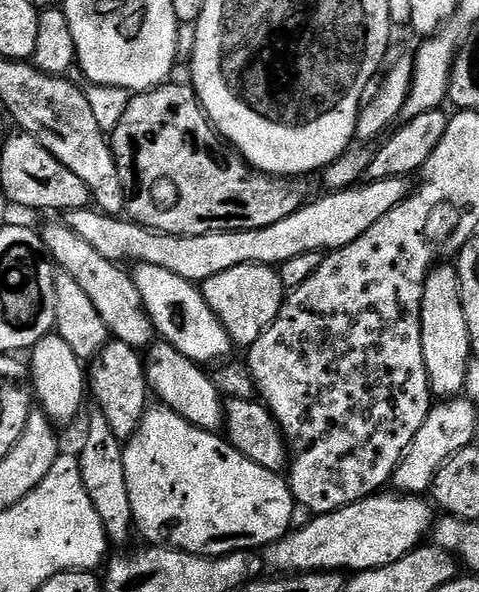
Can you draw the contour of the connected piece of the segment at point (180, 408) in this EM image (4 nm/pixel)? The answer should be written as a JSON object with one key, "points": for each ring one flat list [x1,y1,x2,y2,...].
{"points":[[154,342,145,355,147,386,160,404,180,415,189,425,202,431,222,432,225,427,225,400,219,394,214,378,207,375,200,364,195,363,185,353,181,353,172,343]]}

